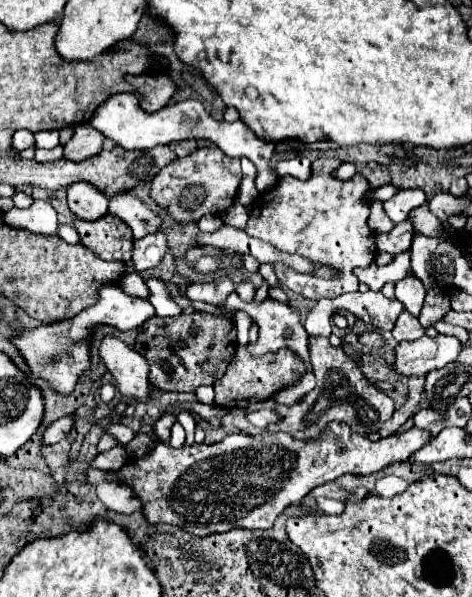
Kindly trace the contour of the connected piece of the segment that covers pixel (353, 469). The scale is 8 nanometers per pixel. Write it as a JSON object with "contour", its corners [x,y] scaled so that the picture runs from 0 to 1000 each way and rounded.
{"contour":[[[345,693],[333,704],[341,744],[303,767],[273,767],[248,797],[299,834],[307,868],[320,878],[354,874],[388,881],[388,888],[413,898],[489,884],[574,884],[600,851],[638,841],[667,814],[727,794],[794,794],[824,777],[867,771],[896,744],[913,740],[913,727],[879,714],[854,727],[786,740],[778,730],[744,724],[727,707],[701,707],[672,734],[646,740],[608,727],[557,724],[544,730],[489,727],[447,747],[413,744],[405,750],[362,750],[354,740],[371,705],[367,693]]]}

